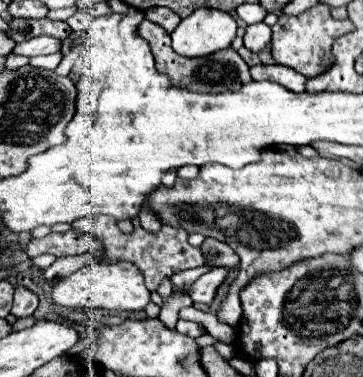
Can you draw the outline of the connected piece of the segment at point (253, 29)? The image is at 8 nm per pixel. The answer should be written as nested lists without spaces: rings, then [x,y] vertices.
[[[259,22],[259,24],[251,24],[247,26],[247,32],[245,32],[245,48],[253,54],[259,54],[271,40],[271,28],[265,24],[265,22]]]

